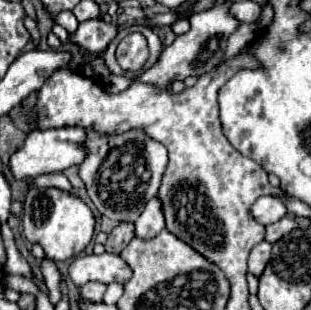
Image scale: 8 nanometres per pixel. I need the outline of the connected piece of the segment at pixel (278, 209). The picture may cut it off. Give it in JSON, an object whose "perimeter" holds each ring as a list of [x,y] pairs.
{"perimeter":[[[264,195],[260,197],[254,205],[252,205],[252,217],[262,223],[262,225],[270,225],[276,223],[278,219],[282,219],[286,215],[286,207],[280,199],[272,197],[272,195]]]}

